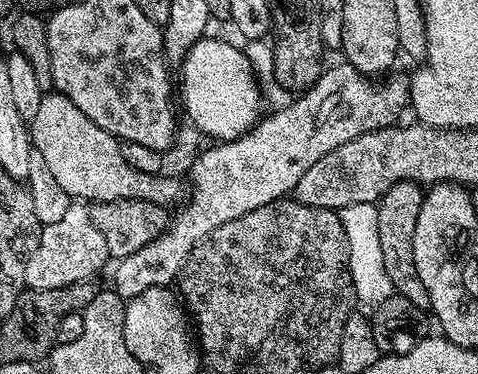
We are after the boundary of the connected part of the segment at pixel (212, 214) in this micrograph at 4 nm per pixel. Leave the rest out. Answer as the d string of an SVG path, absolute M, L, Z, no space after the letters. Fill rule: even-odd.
M338 63L330 69L325 68L315 84L299 94L298 99L293 98L286 105L273 110L269 116L263 116L252 129L238 139L211 144L210 148L197 157L192 165L190 199L185 200L175 210L166 232L158 235L158 239L146 243L146 247L134 251L134 255L119 258L115 262L114 291L119 297L131 299L154 287L171 286L179 278L186 259L190 259L190 251L194 251L196 244L206 239L210 231L222 227L222 223L230 223L230 219L238 219L238 215L246 215L258 207L266 207L266 203L287 198L295 190L298 179L302 179L302 175L306 175L306 171L310 171L310 167L314 167L314 163L323 155L329 154L360 134L391 128L397 122L397 116L404 109L407 110L411 102L411 82L406 75L404 77L391 74L384 79L386 81L376 82L373 78L365 77L350 63Z

